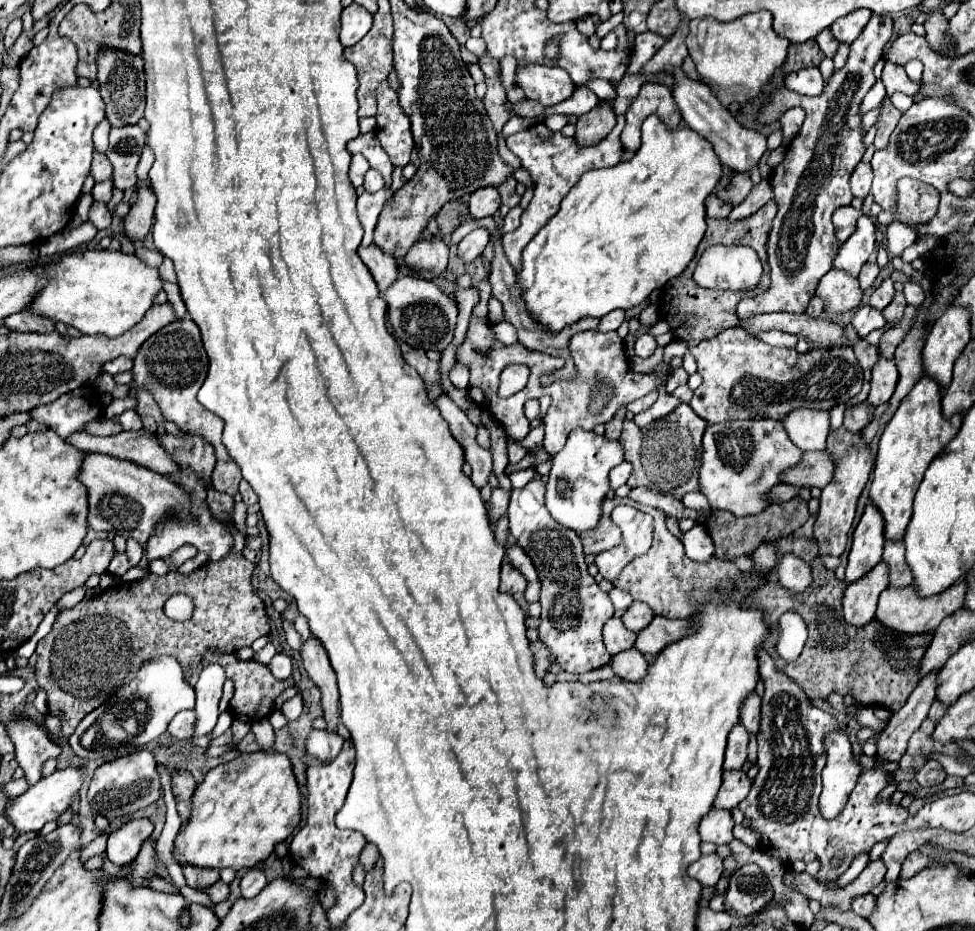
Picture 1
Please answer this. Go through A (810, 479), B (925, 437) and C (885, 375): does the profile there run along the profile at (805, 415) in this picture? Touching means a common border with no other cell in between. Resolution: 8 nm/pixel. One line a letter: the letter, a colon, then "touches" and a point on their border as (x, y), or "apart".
A: touches (814, 450)
B: apart
C: apart

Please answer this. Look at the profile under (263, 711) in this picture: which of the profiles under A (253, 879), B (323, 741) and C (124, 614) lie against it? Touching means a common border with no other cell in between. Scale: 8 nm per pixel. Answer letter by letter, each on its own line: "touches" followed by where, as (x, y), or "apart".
A: apart
B: apart
C: touches (215, 648)

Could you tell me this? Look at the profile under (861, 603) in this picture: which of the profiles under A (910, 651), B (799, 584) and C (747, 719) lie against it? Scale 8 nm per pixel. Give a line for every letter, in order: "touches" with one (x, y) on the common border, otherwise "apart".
A: touches (843, 615)
B: apart
C: apart

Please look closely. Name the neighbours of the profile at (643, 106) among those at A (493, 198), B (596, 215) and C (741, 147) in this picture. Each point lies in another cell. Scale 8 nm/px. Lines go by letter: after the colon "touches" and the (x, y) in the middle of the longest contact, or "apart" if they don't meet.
A: apart
B: touches (661, 120)
C: touches (676, 105)

